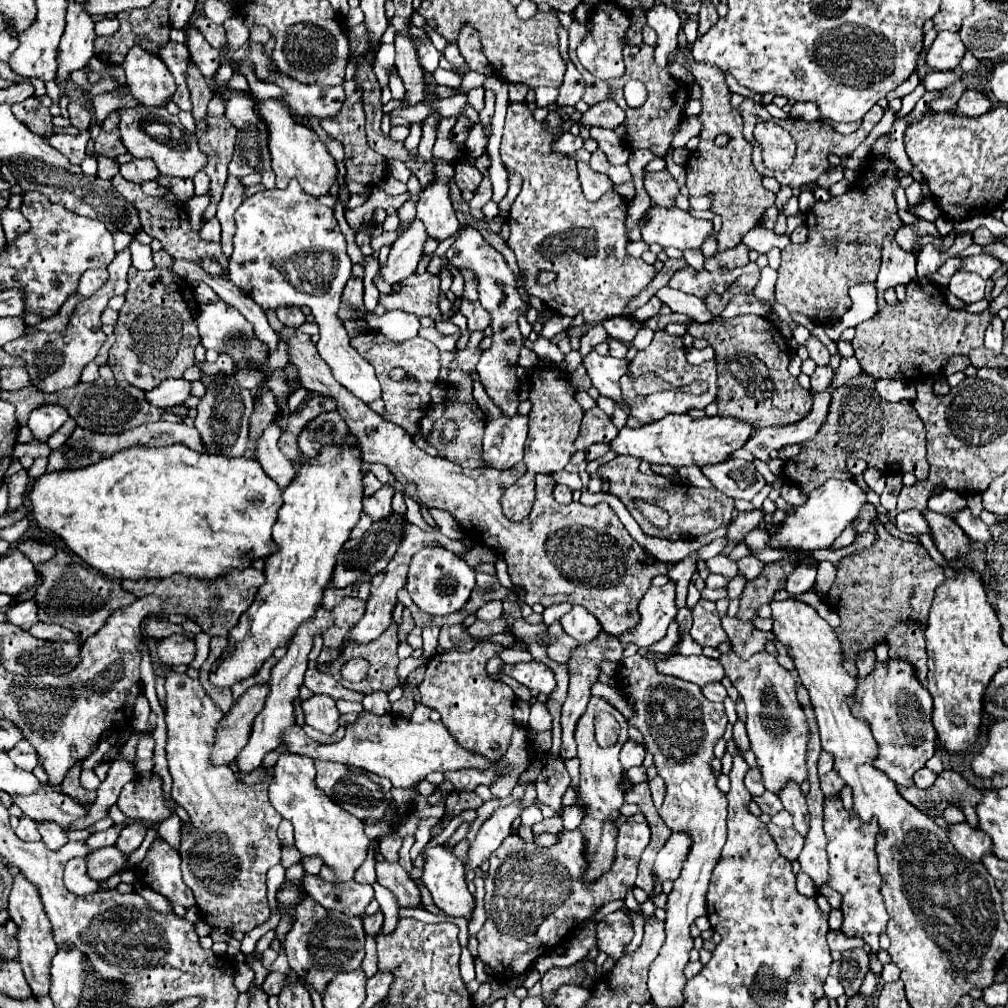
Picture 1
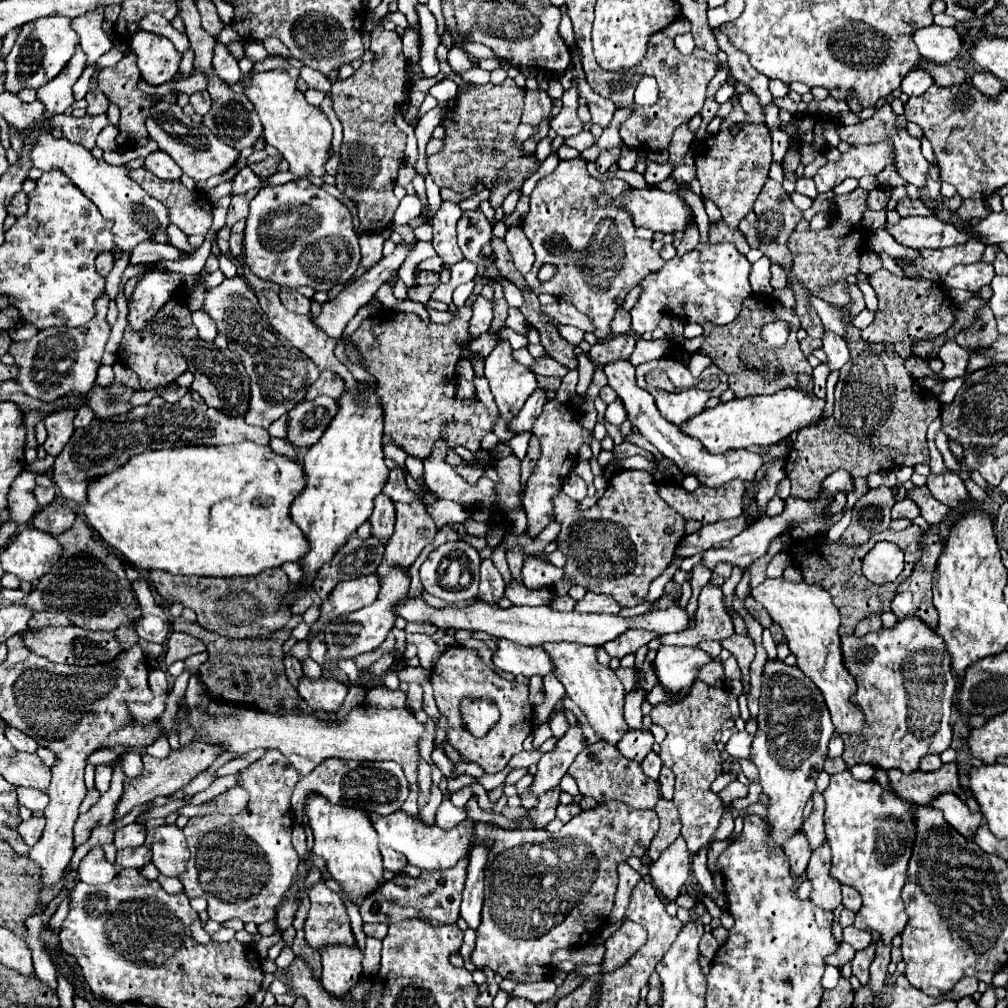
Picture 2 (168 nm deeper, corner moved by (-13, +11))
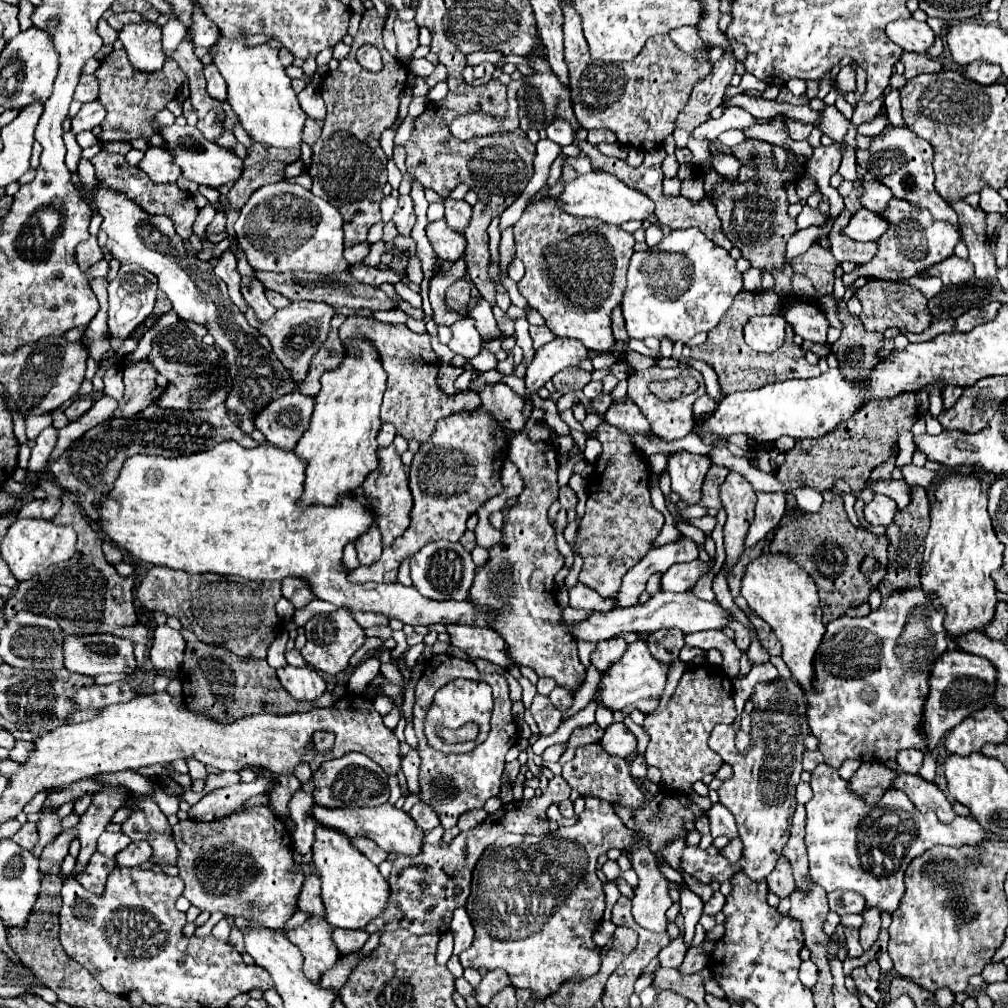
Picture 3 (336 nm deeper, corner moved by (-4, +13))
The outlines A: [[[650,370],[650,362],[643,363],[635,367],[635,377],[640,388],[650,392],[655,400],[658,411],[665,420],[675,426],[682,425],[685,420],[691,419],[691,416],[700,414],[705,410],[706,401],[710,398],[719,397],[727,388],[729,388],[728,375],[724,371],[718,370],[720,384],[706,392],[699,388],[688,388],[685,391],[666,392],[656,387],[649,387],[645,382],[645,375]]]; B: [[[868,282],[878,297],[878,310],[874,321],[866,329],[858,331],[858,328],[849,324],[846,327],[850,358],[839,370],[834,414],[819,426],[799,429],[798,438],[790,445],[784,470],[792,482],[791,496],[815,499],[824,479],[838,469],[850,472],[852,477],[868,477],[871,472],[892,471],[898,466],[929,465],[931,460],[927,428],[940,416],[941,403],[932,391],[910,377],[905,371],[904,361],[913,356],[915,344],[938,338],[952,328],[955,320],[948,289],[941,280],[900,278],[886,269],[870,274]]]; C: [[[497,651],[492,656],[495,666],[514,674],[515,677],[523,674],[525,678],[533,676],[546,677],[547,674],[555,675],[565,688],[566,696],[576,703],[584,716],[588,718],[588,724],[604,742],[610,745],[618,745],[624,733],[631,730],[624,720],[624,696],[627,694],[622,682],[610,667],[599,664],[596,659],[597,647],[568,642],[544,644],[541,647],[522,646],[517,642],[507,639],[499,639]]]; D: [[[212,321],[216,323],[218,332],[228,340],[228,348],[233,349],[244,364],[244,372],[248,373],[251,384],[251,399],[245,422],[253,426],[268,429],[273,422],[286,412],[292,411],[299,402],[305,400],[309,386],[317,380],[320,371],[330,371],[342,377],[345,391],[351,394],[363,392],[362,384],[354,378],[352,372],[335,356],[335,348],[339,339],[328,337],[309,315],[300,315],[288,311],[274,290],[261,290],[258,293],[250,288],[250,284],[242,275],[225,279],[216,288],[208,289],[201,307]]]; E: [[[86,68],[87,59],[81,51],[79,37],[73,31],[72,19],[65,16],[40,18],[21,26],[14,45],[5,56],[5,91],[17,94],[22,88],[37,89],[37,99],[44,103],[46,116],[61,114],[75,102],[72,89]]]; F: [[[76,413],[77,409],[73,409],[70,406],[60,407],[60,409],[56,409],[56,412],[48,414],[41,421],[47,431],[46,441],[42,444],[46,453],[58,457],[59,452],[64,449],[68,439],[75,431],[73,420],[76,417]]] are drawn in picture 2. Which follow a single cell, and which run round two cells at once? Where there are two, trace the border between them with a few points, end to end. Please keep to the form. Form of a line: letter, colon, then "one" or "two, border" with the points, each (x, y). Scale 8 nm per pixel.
A: one
B: two, border (861, 331), (861, 336), (869, 343), (888, 343), (904, 360)
C: two, border (540, 647), (551, 659), (553, 672)
D: two, border (256, 293), (255, 296), (259, 306), (268, 322), (320, 370)
E: two, border (78, 45), (74, 48), (71, 57), (59, 74), (36, 88)
F: one

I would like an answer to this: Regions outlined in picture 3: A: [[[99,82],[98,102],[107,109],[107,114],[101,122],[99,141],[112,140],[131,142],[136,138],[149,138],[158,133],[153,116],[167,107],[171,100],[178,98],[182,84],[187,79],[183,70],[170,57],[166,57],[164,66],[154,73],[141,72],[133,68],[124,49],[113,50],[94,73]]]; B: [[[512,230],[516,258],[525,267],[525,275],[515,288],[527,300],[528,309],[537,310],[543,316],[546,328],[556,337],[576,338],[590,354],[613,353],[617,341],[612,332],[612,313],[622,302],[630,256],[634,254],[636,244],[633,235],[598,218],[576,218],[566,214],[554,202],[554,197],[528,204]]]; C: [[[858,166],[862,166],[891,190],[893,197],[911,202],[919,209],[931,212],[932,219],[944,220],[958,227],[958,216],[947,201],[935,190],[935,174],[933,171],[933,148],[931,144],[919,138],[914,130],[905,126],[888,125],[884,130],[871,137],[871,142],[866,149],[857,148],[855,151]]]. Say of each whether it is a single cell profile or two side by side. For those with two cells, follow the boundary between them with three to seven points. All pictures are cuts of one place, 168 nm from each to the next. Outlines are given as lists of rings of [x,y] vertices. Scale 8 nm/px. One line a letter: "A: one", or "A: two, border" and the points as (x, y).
A: one
B: one
C: one

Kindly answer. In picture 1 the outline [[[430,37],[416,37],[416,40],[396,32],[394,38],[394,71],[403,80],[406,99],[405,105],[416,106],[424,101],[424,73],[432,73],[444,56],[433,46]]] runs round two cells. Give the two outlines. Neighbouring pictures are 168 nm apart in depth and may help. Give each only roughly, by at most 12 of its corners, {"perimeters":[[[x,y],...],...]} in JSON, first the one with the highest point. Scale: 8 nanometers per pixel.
{"perimeters":[[[396,32],[394,71],[405,105],[424,101],[424,72],[414,40]],[[416,37],[415,51],[419,67],[432,73],[444,56],[430,37]]]}

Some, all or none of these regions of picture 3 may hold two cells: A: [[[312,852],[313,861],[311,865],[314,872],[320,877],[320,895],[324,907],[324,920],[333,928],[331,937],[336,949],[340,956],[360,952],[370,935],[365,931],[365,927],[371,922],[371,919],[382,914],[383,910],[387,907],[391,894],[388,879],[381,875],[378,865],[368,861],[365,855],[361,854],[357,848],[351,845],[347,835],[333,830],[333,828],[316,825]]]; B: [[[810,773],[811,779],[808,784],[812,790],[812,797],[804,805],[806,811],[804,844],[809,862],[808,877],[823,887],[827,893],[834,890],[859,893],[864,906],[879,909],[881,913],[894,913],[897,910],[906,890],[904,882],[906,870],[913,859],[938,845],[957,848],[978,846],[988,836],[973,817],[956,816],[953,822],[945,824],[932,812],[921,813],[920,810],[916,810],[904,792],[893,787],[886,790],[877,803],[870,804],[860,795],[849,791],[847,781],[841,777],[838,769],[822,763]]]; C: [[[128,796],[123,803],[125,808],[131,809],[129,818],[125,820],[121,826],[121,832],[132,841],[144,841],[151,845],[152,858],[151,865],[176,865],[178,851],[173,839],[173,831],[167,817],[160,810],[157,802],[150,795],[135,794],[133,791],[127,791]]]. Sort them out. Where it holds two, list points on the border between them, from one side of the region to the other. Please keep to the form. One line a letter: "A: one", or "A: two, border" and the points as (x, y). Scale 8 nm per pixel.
A: two, border (333, 928), (362, 929), (364, 931)
B: one
C: one

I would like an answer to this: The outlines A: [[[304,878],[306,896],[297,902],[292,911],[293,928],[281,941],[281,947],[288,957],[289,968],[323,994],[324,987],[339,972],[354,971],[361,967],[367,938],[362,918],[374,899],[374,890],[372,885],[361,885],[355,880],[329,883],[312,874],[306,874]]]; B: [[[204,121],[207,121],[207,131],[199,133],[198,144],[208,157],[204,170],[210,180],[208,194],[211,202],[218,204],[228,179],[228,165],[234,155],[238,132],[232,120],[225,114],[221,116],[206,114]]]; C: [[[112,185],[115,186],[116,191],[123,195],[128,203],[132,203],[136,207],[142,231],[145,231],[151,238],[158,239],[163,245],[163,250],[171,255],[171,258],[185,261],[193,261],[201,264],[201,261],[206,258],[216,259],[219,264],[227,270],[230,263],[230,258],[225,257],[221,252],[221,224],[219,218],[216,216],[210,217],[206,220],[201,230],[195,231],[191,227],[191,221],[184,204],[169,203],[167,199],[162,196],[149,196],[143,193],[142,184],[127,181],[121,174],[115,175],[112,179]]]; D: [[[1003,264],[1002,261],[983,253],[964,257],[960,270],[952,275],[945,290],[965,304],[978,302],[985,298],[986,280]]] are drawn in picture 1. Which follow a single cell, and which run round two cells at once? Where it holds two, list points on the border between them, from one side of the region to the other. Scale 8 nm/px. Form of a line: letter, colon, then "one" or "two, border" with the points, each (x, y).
A: two, border (306, 895), (312, 896), (327, 909), (337, 910), (348, 917), (361, 918)
B: one
C: two, border (199, 231), (198, 233), (202, 240), (219, 243)
D: two, border (960, 270), (974, 271), (985, 280)

